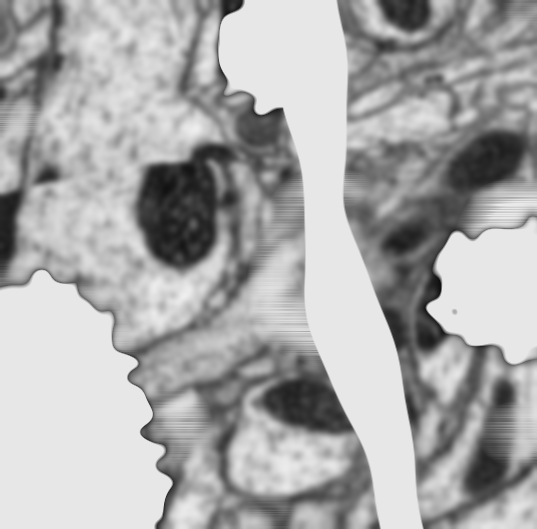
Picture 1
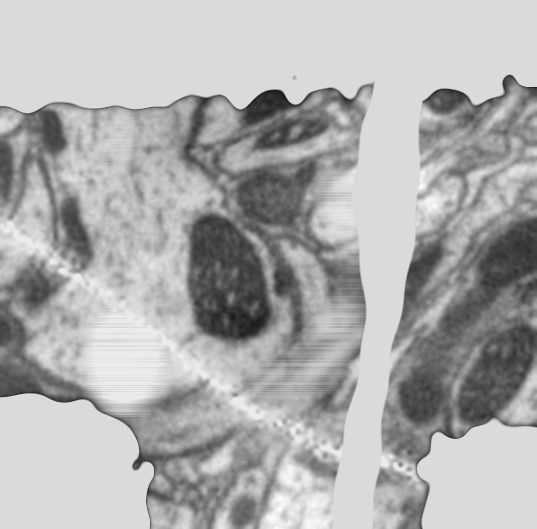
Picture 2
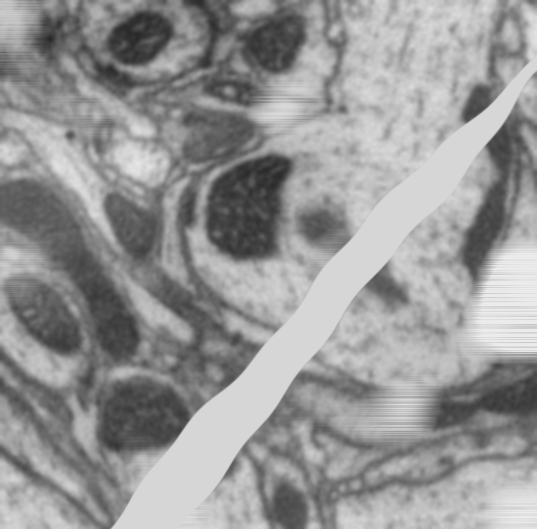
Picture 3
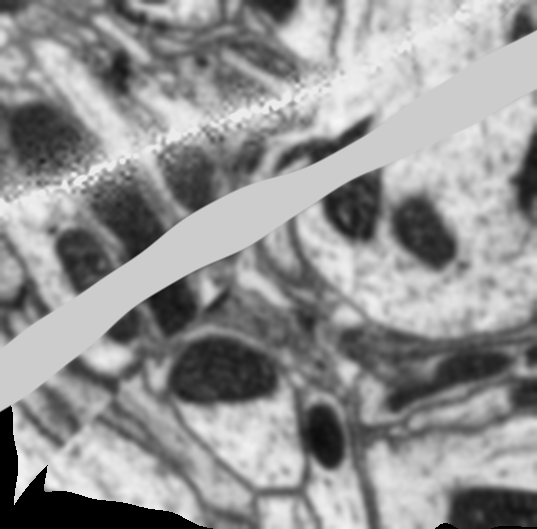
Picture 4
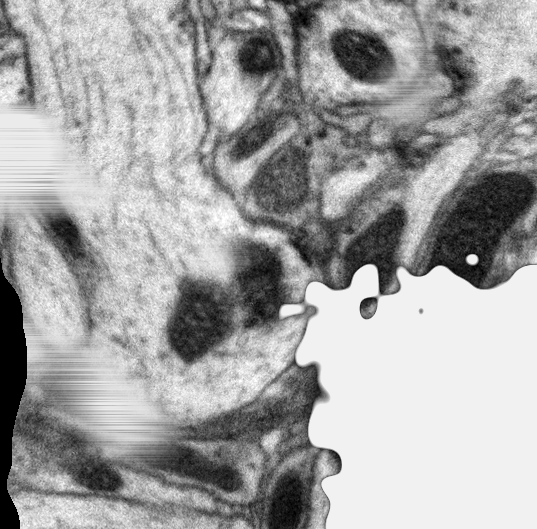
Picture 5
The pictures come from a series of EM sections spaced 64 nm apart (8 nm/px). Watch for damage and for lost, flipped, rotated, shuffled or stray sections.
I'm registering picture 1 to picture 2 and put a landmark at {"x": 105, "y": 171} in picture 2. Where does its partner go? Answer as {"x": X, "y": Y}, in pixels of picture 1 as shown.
{"x": 96, "y": 110}

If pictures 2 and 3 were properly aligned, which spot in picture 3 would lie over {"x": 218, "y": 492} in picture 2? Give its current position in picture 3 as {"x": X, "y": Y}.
{"x": 313, "y": 489}

